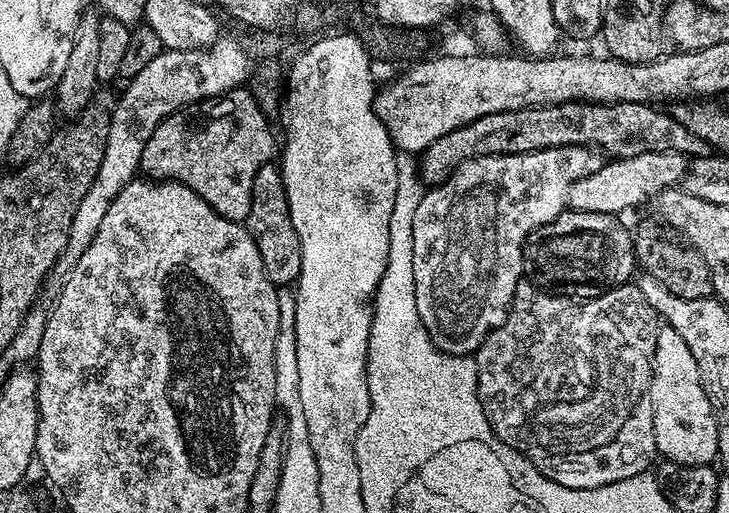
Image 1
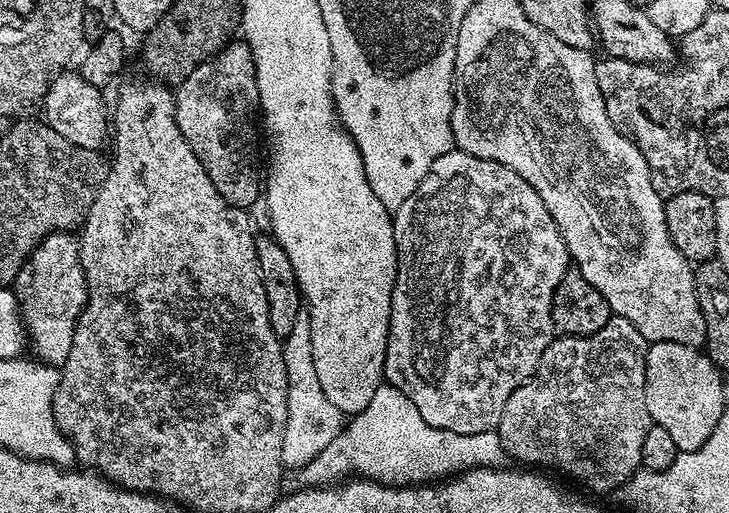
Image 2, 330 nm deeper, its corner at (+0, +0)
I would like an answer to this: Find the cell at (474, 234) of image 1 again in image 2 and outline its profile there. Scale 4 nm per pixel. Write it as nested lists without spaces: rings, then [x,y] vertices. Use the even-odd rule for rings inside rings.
[[[459,150],[442,154],[442,158],[438,158],[433,162],[426,174],[426,178],[422,178],[418,190],[414,194],[410,194],[410,198],[406,198],[406,202],[402,202],[400,208],[395,209],[392,225],[394,226],[394,242],[396,243],[396,281],[392,287],[392,305],[390,306],[390,318],[388,319],[388,345],[386,346],[384,379],[387,383],[393,384],[395,388],[401,388],[406,394],[406,398],[410,398],[410,402],[414,402],[414,406],[418,406],[418,414],[422,414],[422,418],[426,418],[426,422],[430,422],[430,426],[434,426],[438,430],[450,430],[454,434],[491,432],[500,423],[504,407],[506,406],[506,398],[510,398],[510,394],[514,394],[514,390],[518,390],[518,386],[522,386],[527,380],[535,376],[536,367],[546,350],[546,346],[554,339],[554,329],[552,327],[552,299],[554,298],[554,290],[558,286],[558,282],[562,282],[562,278],[570,270],[570,257],[566,242],[562,238],[554,218],[550,216],[550,210],[546,210],[546,202],[542,202],[542,198],[538,196],[538,190],[534,190],[534,186],[530,186],[530,182],[526,182],[526,178],[522,178],[522,174],[510,170],[510,166],[506,166],[502,162],[474,158],[474,154],[466,154]]]

